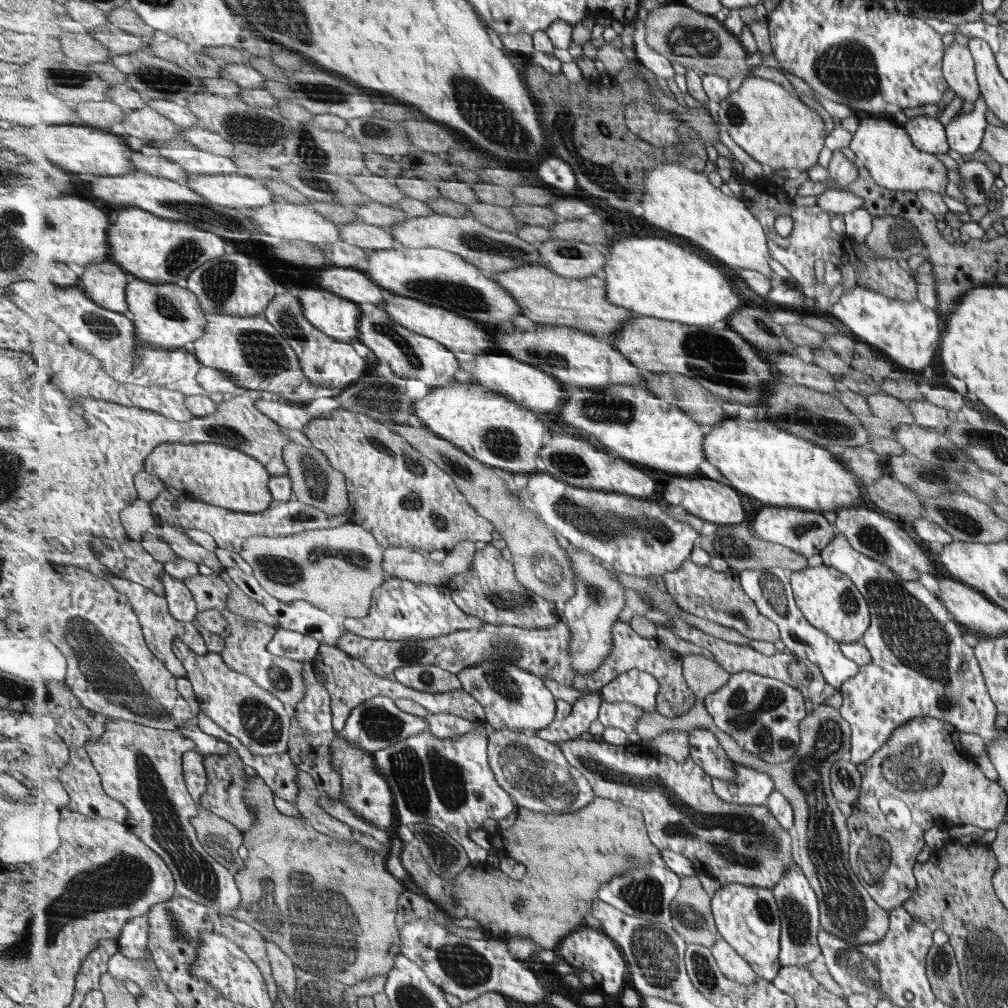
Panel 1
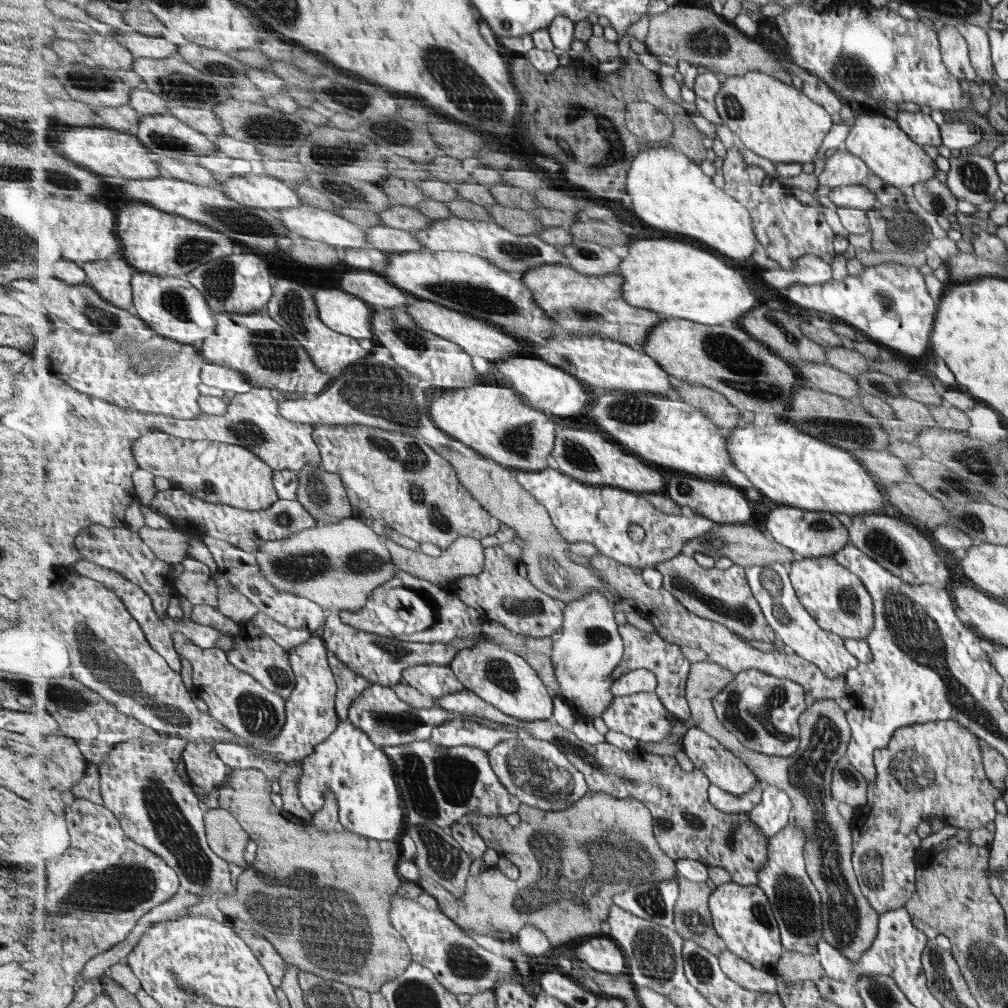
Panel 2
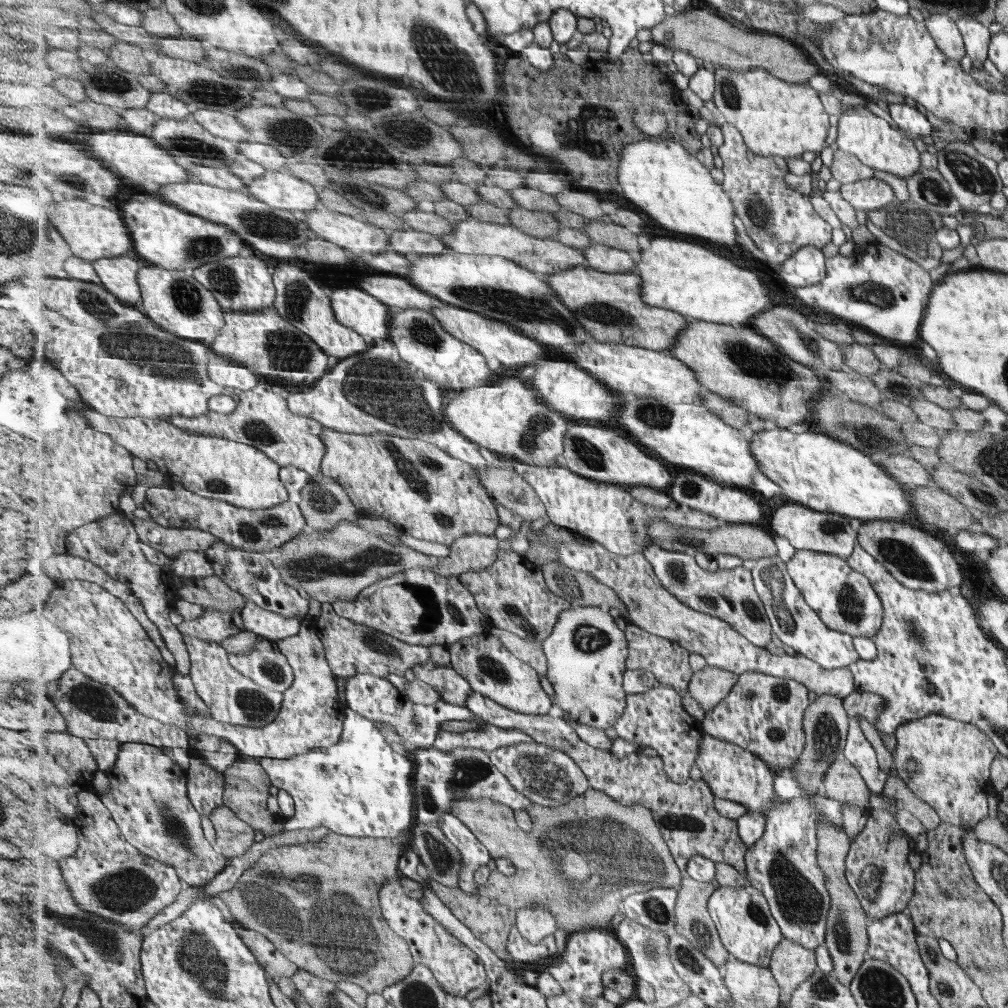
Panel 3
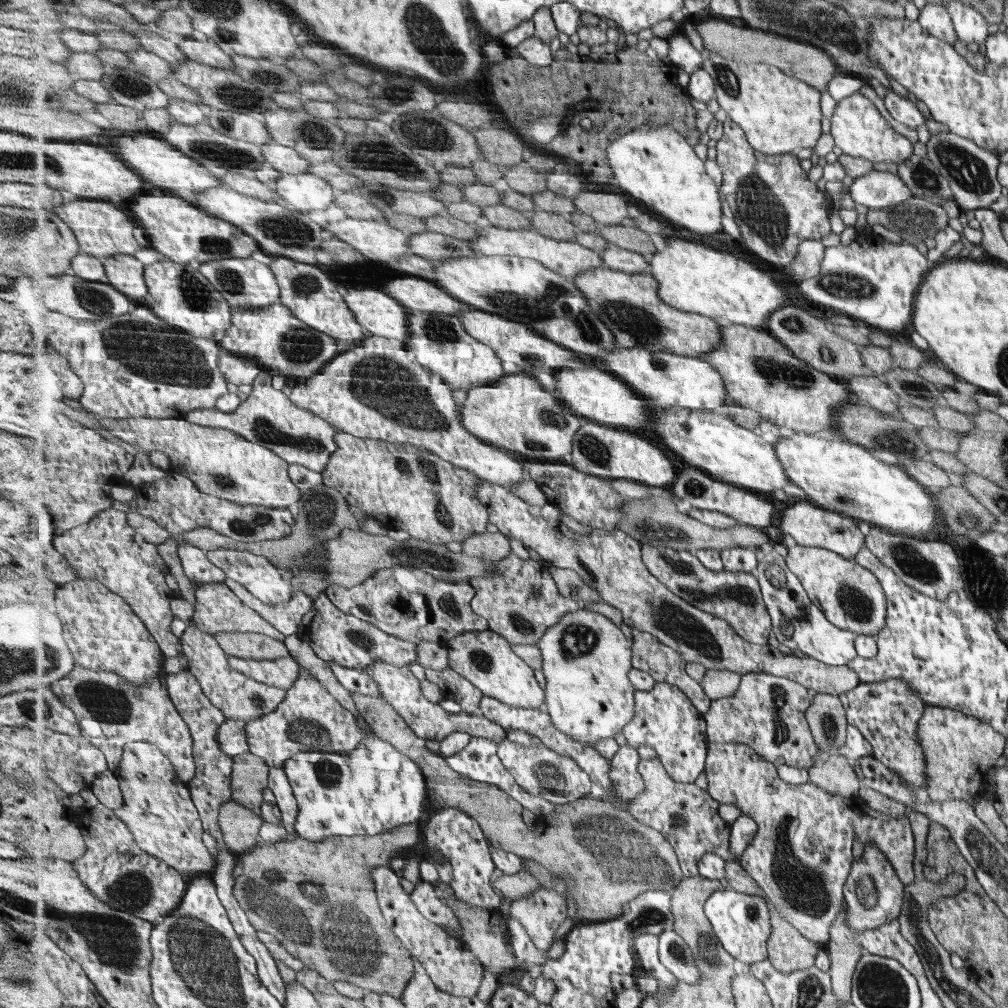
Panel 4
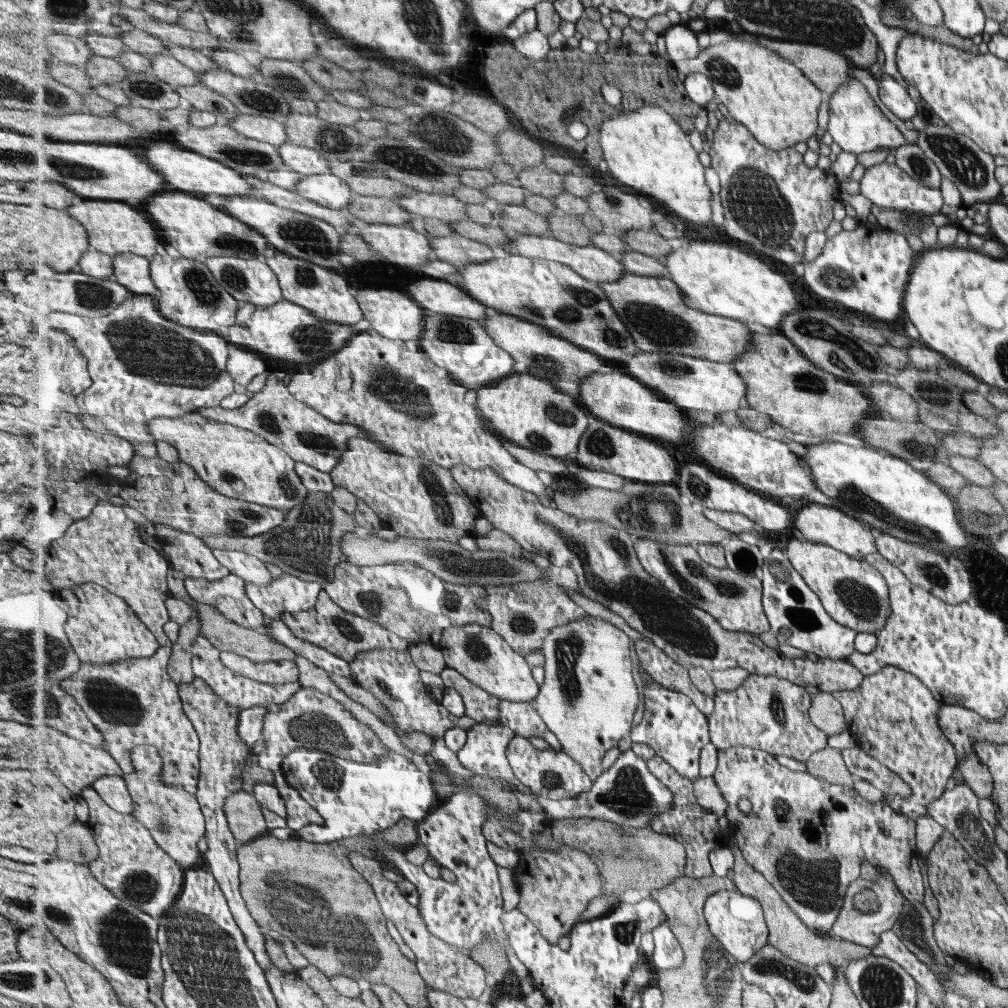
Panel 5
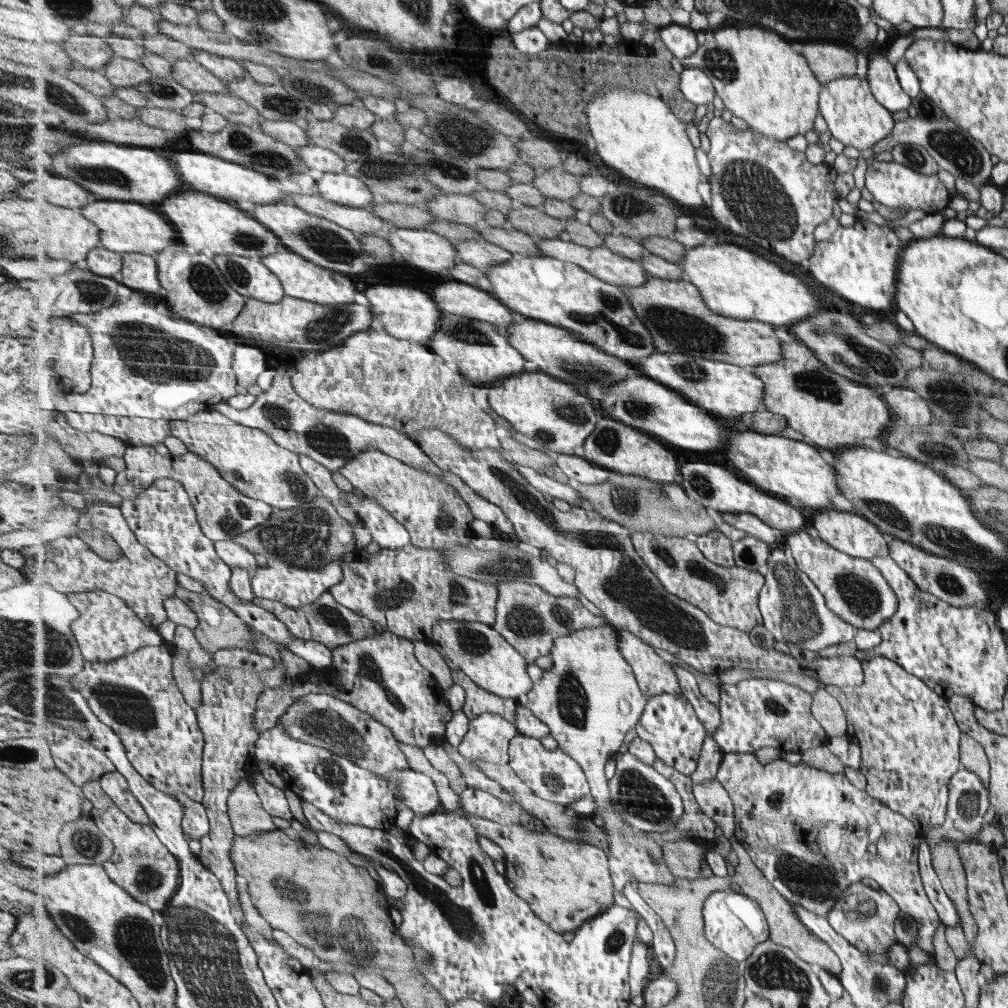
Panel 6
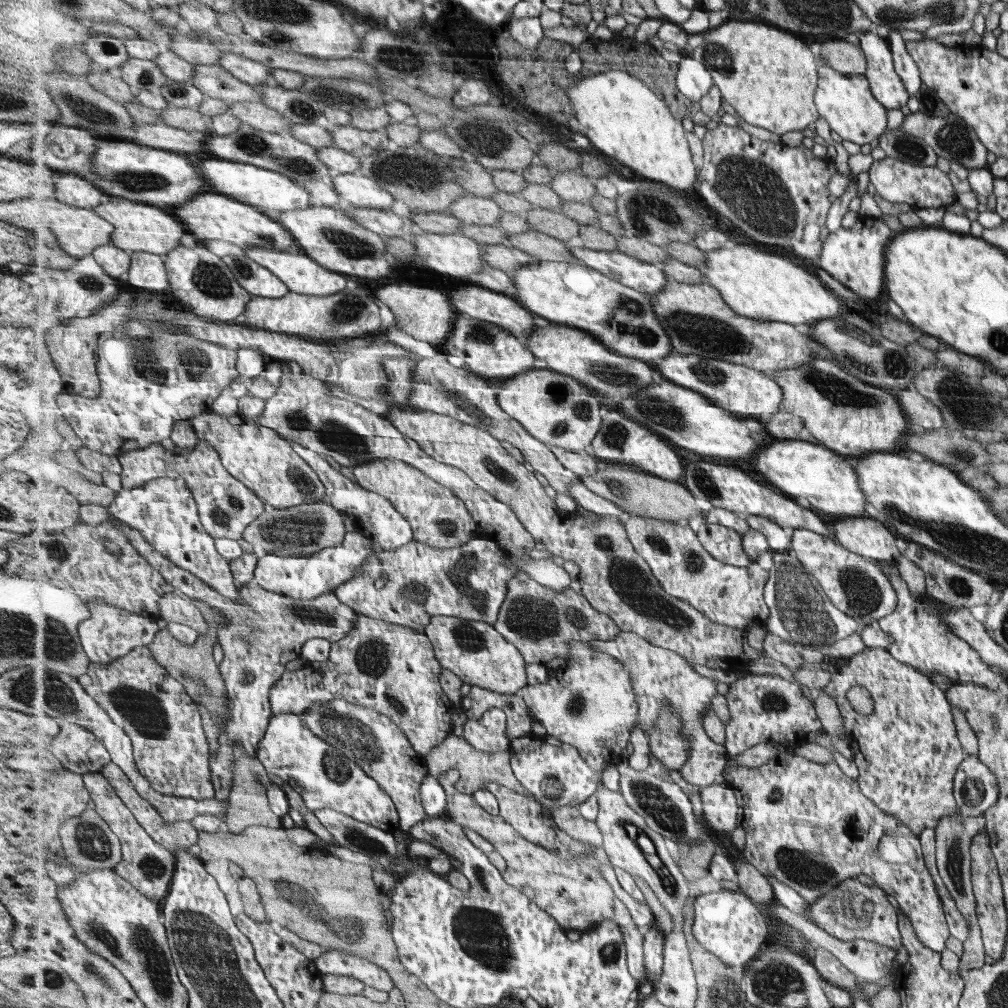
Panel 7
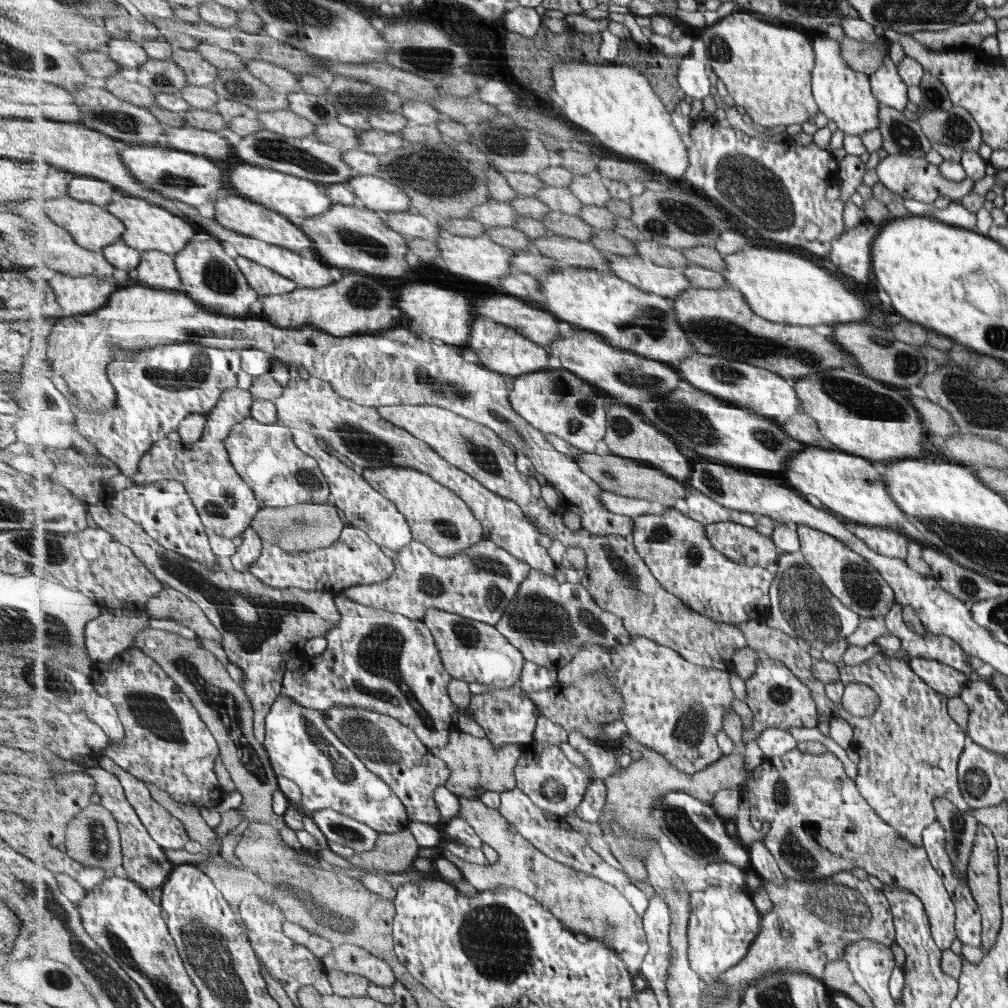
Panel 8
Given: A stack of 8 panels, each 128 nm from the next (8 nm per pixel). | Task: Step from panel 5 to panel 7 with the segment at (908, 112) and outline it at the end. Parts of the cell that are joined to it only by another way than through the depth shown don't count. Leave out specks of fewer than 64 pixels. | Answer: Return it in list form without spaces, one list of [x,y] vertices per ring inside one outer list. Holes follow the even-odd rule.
[[[874,31],[862,32],[860,34],[860,47],[865,52],[868,60],[868,69],[866,77],[870,80],[870,87],[875,98],[879,99],[879,103],[888,110],[900,109],[907,102],[907,90],[902,85],[898,74],[895,74],[893,65],[893,56],[889,50],[889,45],[884,38],[879,38]]]

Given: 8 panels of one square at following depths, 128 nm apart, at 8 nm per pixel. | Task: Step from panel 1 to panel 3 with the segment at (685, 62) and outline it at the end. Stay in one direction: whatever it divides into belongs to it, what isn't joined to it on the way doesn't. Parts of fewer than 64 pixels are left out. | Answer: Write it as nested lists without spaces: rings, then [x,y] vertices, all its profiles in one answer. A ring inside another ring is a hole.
[[[688,9],[683,13],[667,16],[665,21],[651,30],[652,41],[665,46],[674,52],[689,52],[696,59],[707,60],[715,67],[731,67],[736,71],[749,71],[752,68],[763,67],[771,74],[790,83],[809,84],[811,78],[819,75],[821,64],[813,62],[807,52],[795,46],[793,42],[771,33],[754,30],[741,30],[727,20],[719,18],[716,12],[701,9]]]

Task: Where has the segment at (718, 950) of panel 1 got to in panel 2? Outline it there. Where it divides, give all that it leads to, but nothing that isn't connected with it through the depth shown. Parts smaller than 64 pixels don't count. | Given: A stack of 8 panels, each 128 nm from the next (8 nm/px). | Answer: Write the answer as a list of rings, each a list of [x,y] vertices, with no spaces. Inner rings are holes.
[[[726,948],[718,956],[723,972],[738,982],[743,988],[757,992],[761,995],[777,995],[778,980],[776,975],[758,970],[743,958],[737,957],[731,950]]]

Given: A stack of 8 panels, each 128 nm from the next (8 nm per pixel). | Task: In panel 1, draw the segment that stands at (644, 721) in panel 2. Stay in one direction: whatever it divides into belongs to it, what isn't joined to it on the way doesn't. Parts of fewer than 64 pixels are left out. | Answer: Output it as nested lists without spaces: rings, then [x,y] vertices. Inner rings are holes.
[[[602,699],[598,720],[606,727],[621,728],[628,734],[636,732],[640,716],[646,710],[630,702],[609,702]]]

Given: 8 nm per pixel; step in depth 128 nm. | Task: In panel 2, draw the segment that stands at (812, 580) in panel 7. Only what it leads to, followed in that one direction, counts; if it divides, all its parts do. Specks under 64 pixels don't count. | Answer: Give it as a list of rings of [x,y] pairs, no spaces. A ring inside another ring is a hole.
[[[773,563],[747,570],[747,578],[751,578],[751,588],[755,590],[755,598],[763,606],[767,620],[775,626],[779,638],[789,644],[799,656],[814,662],[828,677],[837,678],[848,670],[857,668],[860,660],[847,648],[846,639],[840,634],[825,630],[816,618],[807,612],[799,602],[798,594],[790,579],[790,571],[783,563]]]

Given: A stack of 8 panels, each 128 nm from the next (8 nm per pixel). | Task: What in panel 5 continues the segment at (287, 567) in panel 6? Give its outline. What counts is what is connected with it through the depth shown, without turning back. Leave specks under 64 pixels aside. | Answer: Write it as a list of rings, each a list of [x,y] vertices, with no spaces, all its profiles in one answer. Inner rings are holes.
[[[283,573],[277,580],[273,580],[269,586],[257,586],[257,584],[246,584],[247,596],[260,608],[267,618],[283,621],[280,616],[284,612],[298,613],[312,609],[322,592],[321,584],[317,582],[305,582],[297,575]]]

